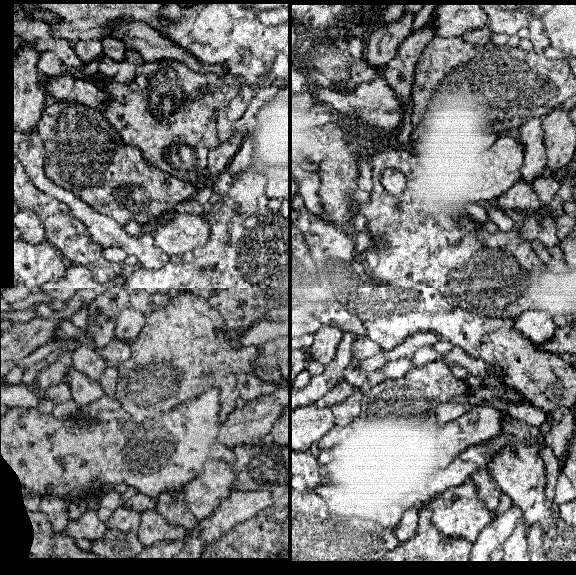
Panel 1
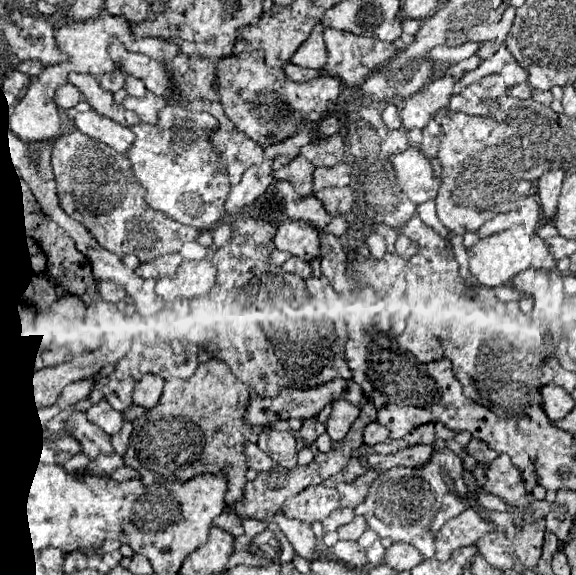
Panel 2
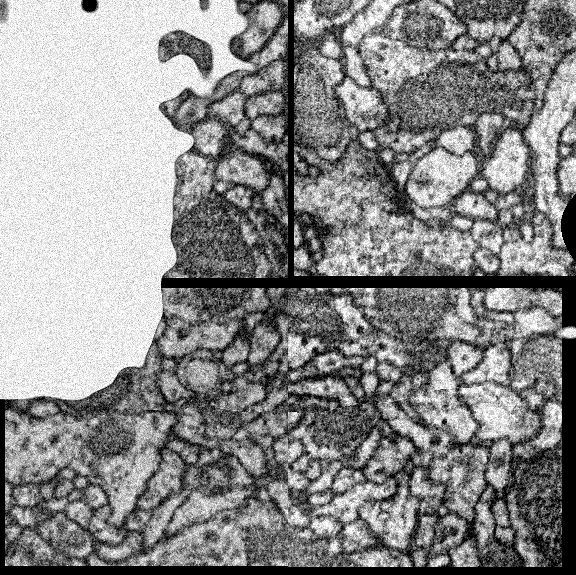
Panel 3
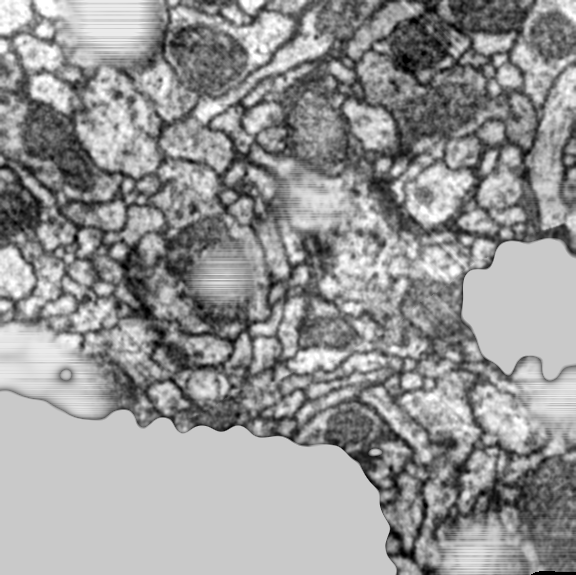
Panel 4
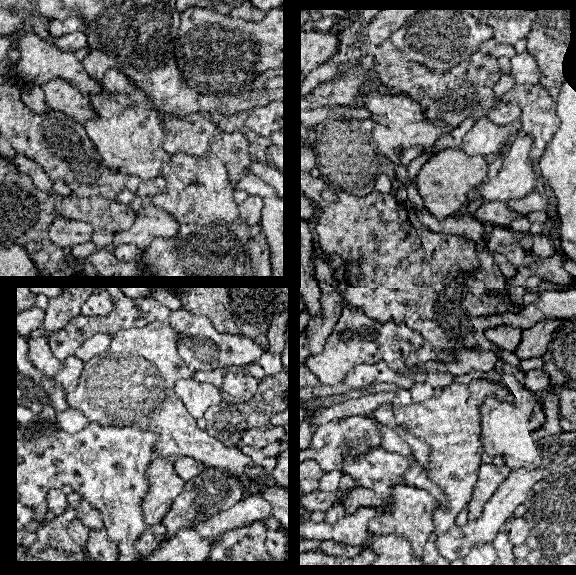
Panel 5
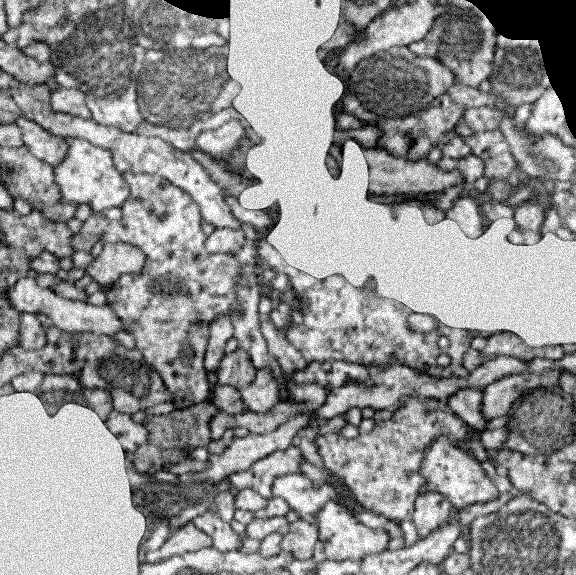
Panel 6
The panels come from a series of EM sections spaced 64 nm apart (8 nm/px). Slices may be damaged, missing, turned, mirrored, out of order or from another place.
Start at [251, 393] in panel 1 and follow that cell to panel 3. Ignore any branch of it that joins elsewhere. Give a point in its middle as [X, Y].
[171, 389]

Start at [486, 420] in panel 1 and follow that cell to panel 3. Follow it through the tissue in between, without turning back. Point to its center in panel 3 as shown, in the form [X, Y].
[394, 452]

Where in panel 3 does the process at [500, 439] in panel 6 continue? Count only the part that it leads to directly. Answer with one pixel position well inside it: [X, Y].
[536, 400]

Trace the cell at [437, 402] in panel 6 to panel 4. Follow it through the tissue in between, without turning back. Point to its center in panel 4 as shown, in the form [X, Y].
[445, 412]

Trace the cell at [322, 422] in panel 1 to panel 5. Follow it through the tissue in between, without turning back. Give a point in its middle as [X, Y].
[260, 438]

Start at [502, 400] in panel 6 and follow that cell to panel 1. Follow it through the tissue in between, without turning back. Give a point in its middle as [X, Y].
[569, 339]

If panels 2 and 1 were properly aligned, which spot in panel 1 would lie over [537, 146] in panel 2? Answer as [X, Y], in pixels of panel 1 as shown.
[512, 91]

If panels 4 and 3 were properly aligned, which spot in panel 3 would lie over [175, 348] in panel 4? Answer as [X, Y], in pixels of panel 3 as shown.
[173, 336]

